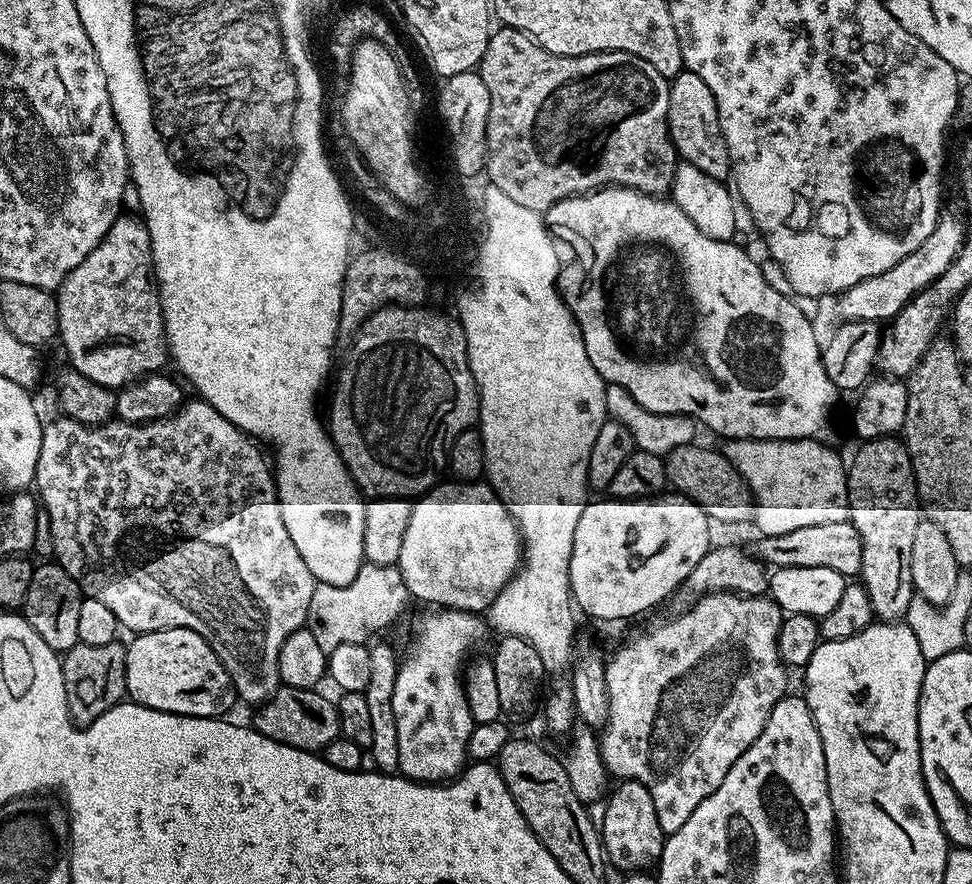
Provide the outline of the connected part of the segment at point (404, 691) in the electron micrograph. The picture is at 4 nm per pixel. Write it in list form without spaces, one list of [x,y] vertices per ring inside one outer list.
[[[457,608],[428,610],[428,613],[417,622],[416,633],[412,636],[412,649],[409,650],[408,657],[400,660],[398,679],[394,681],[394,722],[398,726],[398,772],[407,780],[419,780],[422,784],[451,782],[469,763],[468,743],[474,721],[464,691],[462,673],[469,659],[468,652],[474,651],[487,636],[490,636],[490,628],[483,615],[463,612]]]

